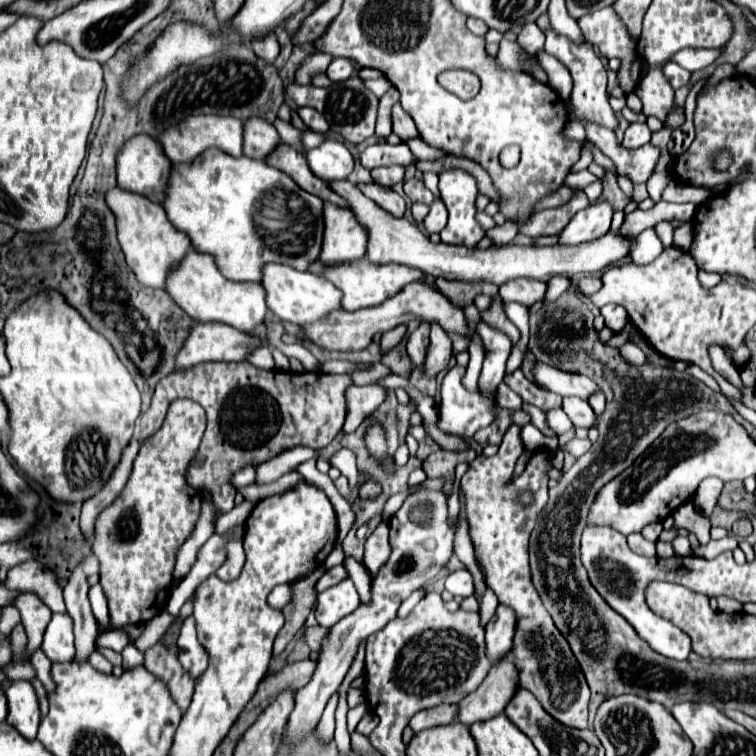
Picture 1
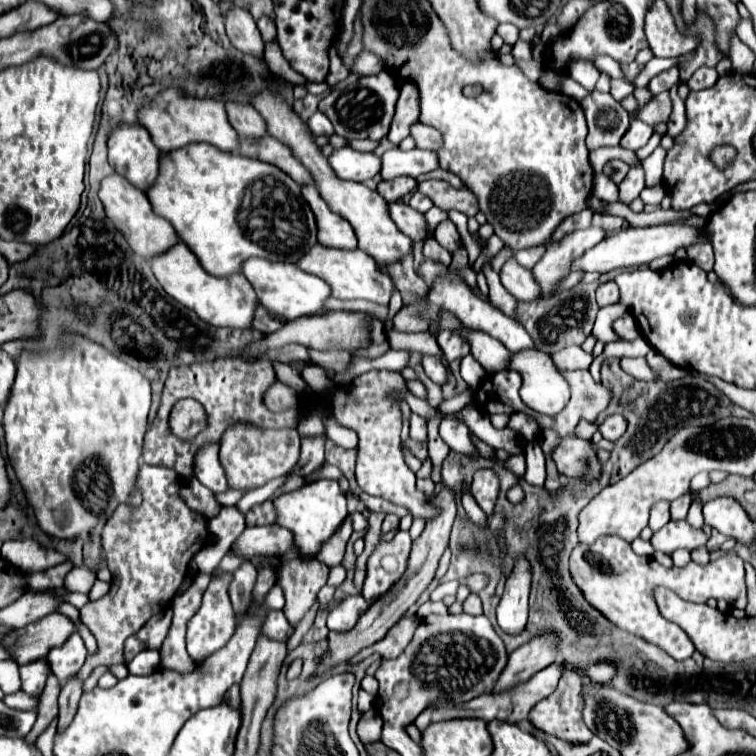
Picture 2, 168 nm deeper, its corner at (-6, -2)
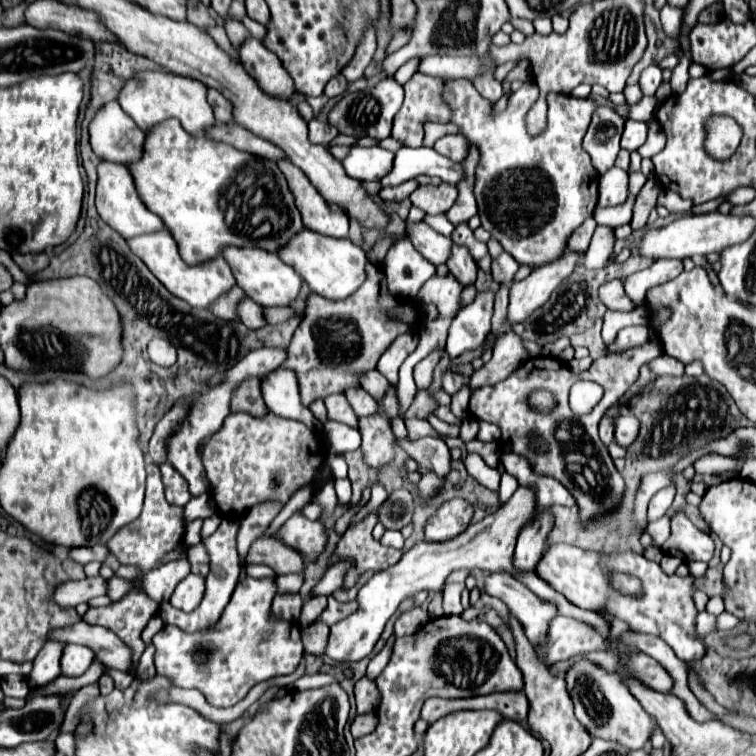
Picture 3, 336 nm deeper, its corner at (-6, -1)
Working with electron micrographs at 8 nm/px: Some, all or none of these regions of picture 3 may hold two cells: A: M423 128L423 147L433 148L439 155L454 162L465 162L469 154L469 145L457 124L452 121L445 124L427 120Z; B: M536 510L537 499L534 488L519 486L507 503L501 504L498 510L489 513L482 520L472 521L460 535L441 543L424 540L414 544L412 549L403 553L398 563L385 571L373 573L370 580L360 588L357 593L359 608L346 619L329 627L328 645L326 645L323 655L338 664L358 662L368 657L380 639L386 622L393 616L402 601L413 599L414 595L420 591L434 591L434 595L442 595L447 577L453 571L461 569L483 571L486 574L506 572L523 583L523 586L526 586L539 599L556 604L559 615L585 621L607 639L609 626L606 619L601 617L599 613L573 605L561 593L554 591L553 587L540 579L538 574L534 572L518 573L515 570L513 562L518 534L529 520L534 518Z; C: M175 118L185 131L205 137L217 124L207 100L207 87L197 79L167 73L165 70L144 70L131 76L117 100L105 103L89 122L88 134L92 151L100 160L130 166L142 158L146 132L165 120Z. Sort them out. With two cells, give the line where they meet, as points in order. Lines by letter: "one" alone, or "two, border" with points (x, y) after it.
A: two, border (460, 134), (444, 134), (432, 145), (433, 147)
B: one
C: two, border (117, 100), (119, 106), (145, 132)

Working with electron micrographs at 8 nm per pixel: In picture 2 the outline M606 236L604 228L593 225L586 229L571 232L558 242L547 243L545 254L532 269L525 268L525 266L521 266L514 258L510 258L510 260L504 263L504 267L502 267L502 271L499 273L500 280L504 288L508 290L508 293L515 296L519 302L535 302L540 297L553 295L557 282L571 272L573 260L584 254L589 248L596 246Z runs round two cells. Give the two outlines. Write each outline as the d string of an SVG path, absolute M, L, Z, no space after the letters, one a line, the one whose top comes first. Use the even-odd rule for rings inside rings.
M591 225L571 232L558 242L547 243L545 254L532 268L535 280L542 287L541 297L553 295L557 282L571 272L573 260L596 246L606 236L604 228Z
M514 258L504 263L499 275L504 288L519 302L535 302L540 299L542 287L535 280L532 269L521 266Z

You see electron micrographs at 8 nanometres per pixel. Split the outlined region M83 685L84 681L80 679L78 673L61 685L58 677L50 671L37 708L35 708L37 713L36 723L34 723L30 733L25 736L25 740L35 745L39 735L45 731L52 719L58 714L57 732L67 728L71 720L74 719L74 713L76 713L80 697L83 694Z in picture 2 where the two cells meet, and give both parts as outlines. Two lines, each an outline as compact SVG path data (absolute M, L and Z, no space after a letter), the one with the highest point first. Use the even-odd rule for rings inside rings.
M50 671L37 708L35 708L37 713L36 723L34 723L30 733L25 736L25 740L27 740L30 744L35 745L35 741L39 735L45 731L52 719L59 714L57 701L60 692L61 682L58 681L58 677L54 676L54 673Z
M78 673L75 676L71 676L66 683L61 685L61 692L58 697L59 706L59 721L57 725L57 732L61 732L63 728L67 728L70 725L72 719L74 719L74 713L83 694L84 681L80 679Z

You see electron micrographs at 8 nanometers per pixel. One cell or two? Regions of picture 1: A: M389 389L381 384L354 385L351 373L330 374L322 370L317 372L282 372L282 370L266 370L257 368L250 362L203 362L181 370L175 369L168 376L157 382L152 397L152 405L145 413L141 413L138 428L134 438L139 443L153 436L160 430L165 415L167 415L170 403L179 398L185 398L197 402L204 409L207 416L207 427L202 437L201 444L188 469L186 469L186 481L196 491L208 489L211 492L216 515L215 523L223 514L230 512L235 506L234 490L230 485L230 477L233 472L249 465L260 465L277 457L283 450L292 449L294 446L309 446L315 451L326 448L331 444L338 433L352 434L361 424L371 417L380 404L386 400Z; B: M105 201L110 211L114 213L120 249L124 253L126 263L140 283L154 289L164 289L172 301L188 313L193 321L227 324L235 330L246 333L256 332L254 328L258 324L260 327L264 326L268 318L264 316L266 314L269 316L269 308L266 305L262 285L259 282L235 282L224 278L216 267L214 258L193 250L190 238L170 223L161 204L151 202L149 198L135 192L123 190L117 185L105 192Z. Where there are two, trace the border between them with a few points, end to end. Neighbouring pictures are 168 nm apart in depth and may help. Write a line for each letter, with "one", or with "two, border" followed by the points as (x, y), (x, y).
A: two, border (353, 385), (345, 392), (346, 414), (342, 424), (342, 431)
B: two, border (192, 250), (190, 249), (166, 275), (163, 288)

